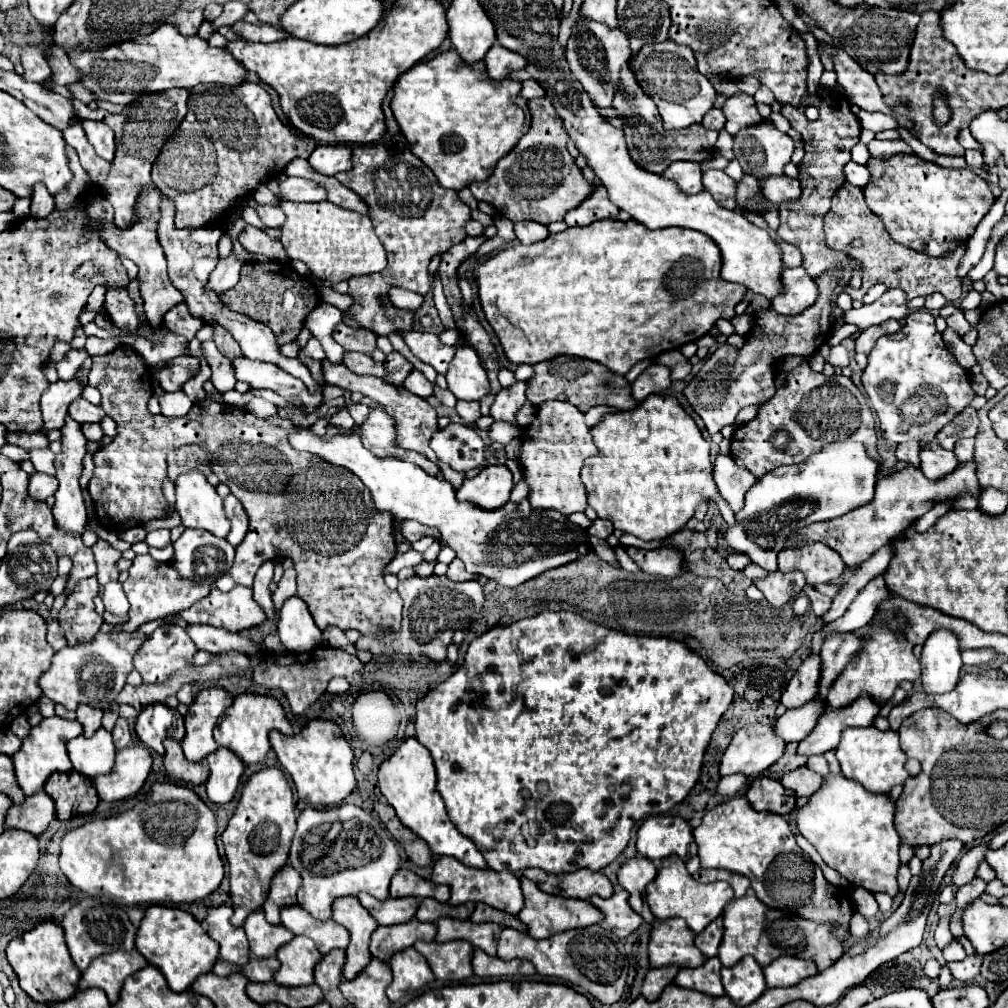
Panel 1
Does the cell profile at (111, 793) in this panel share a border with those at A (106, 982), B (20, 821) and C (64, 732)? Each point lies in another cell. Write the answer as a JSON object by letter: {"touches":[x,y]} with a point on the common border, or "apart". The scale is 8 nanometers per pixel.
{"A":"apart","B":"apart","C":"apart"}

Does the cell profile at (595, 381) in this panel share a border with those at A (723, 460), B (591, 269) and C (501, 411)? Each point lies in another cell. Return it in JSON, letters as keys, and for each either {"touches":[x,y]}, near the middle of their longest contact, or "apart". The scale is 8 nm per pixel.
{"A":"apart","B":{"touches":[582,358]},"C":{"touches":[526,391]}}

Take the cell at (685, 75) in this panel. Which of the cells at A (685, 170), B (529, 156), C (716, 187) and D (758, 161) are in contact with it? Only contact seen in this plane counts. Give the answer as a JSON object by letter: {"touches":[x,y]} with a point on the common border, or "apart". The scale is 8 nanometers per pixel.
{"A":"apart","B":"apart","C":"apart","D":"apart"}

